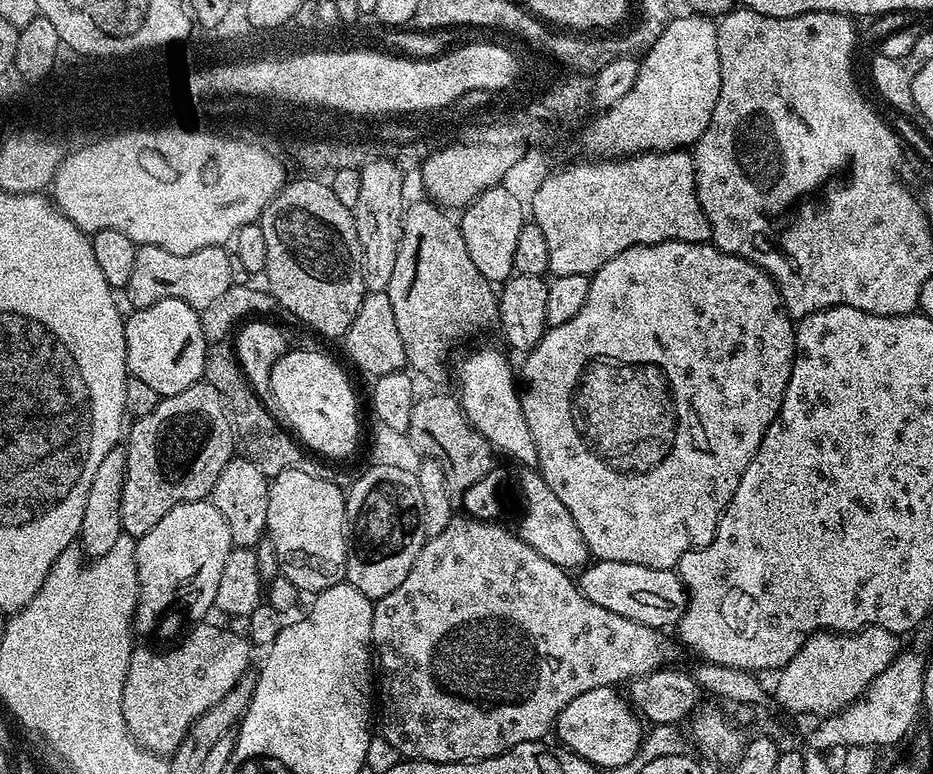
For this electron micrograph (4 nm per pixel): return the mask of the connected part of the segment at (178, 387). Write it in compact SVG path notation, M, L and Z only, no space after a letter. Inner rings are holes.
M166 298L131 314L124 321L126 362L131 375L142 378L161 398L182 394L182 390L203 381L210 341L203 336L197 309L178 298Z

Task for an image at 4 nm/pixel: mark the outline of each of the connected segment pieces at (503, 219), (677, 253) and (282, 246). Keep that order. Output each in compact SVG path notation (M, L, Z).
M497 186L477 196L471 204L463 209L458 223L462 242L466 242L466 254L474 262L478 274L486 278L493 286L503 285L504 281L514 275L514 249L518 246L518 233L526 222L526 208L508 189L508 186Z
M667 240L630 246L622 250L622 254L614 254L606 266L592 273L586 306L582 306L570 322L548 328L532 351L523 357L524 365L518 368L522 414L526 414L526 426L530 426L530 434L534 434L539 474L546 486L558 494L562 506L570 510L574 522L578 522L578 530L582 530L582 538L586 538L589 553L596 560L675 569L682 554L707 546L714 538L718 522L730 498L734 498L734 490L738 490L738 482L742 482L742 474L746 474L746 466L750 466L770 422L774 422L780 413L796 353L794 320L784 309L780 291L772 277L758 265L723 252L711 242L691 244Z
M296 180L285 183L258 221L266 242L266 288L279 307L297 316L320 336L343 338L365 298L362 250L353 209L342 206L331 183Z

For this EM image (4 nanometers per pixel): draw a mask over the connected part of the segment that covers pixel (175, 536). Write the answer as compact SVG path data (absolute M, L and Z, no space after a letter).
M211 499L186 502L169 510L158 526L136 540L140 597L136 603L135 631L154 631L156 623L171 608L185 612L192 622L203 621L207 617L204 615L213 611L222 566L233 547L226 518L218 514Z

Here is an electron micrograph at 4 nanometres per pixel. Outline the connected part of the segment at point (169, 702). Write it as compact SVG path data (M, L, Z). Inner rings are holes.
M197 623L193 627L196 629L169 652L151 652L148 648L133 647L130 666L126 670L126 682L122 686L122 718L126 720L128 732L133 738L158 756L171 756L193 722L206 714L206 710L210 710L214 702L226 698L226 694L234 690L234 682L238 682L238 678L249 671L248 659L252 656L251 650L253 651L249 641L241 633L232 631L231 627L219 628L216 624L208 623Z

